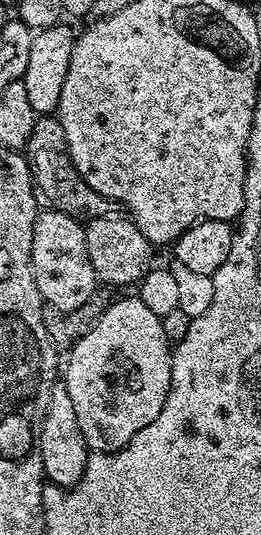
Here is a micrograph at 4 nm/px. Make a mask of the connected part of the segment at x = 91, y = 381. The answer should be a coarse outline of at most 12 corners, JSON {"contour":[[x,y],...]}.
{"contour":[[110,301],[63,381],[90,451],[163,412],[163,318]]}

